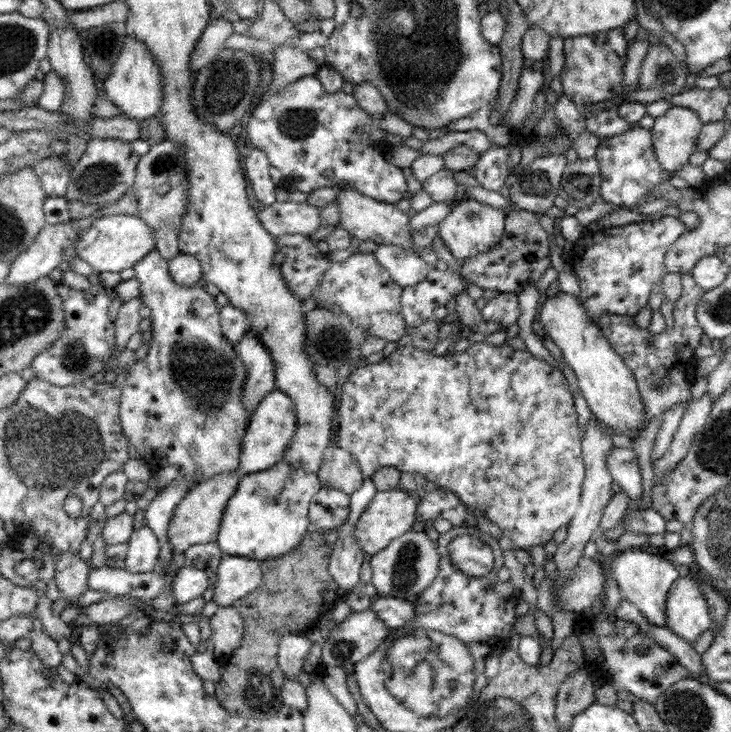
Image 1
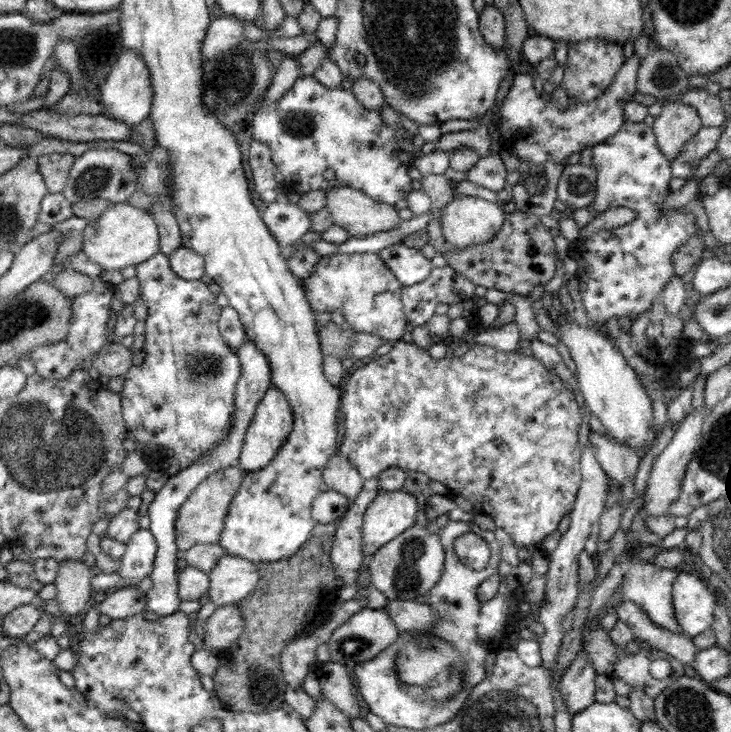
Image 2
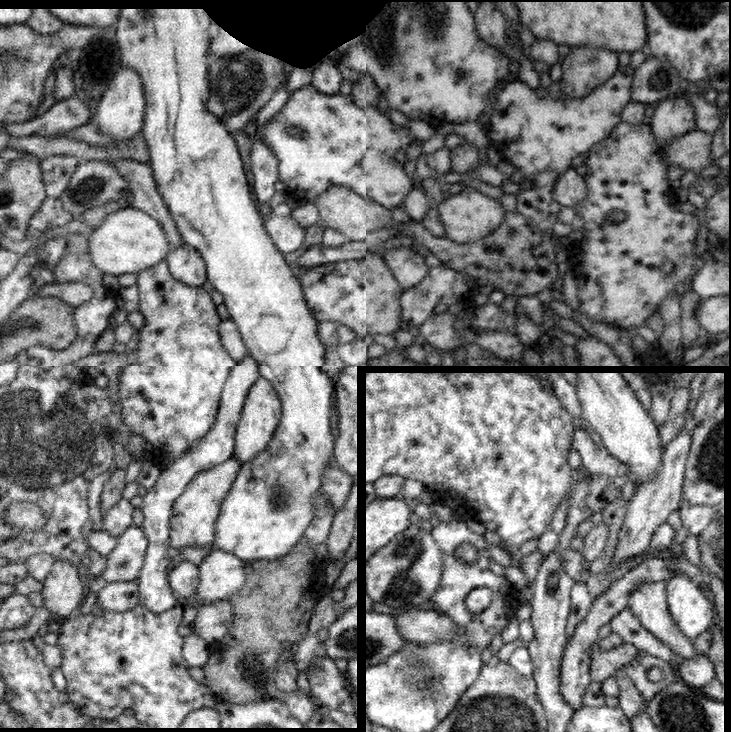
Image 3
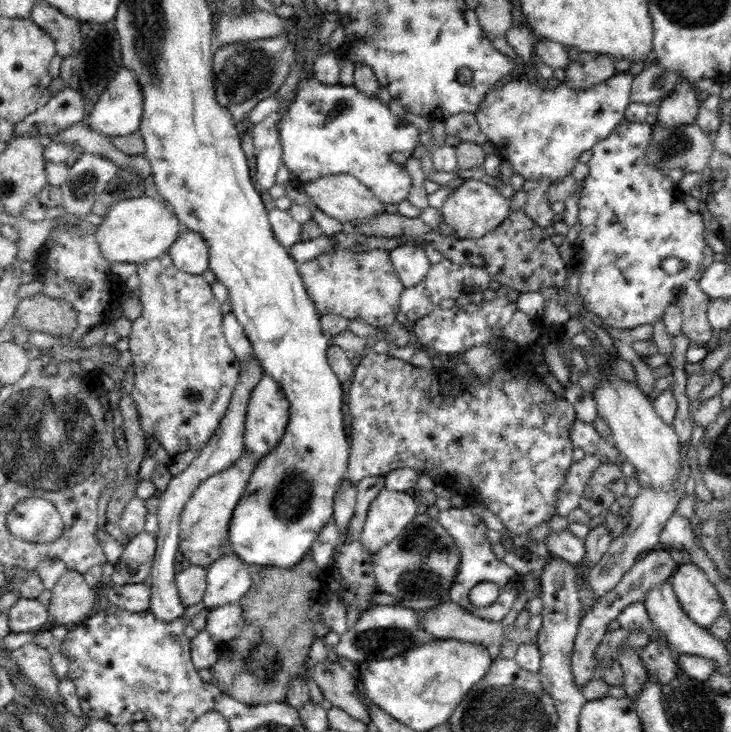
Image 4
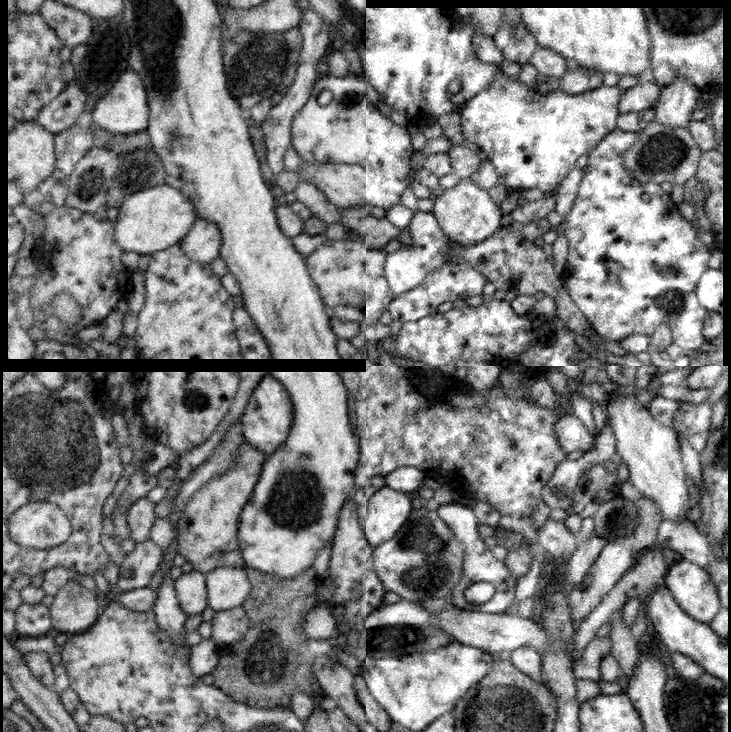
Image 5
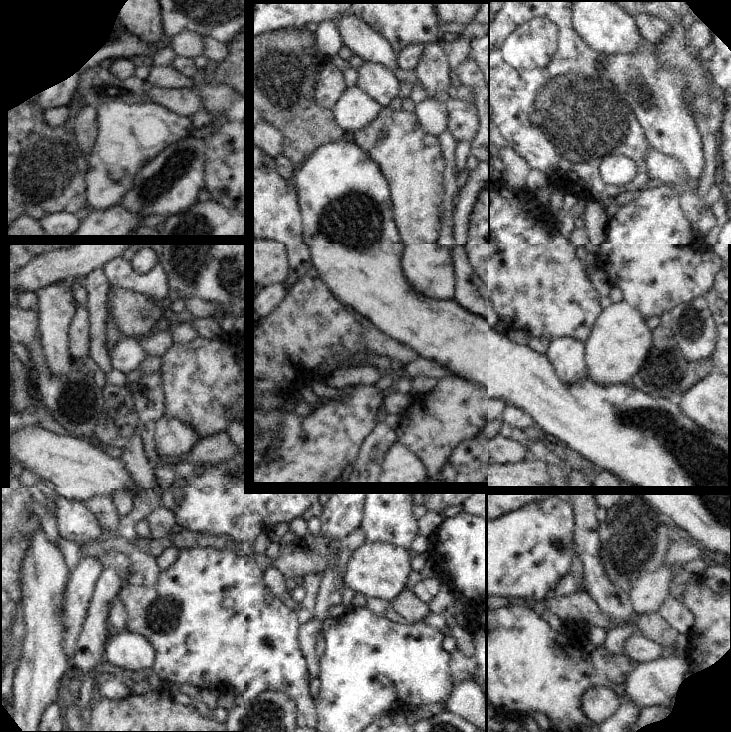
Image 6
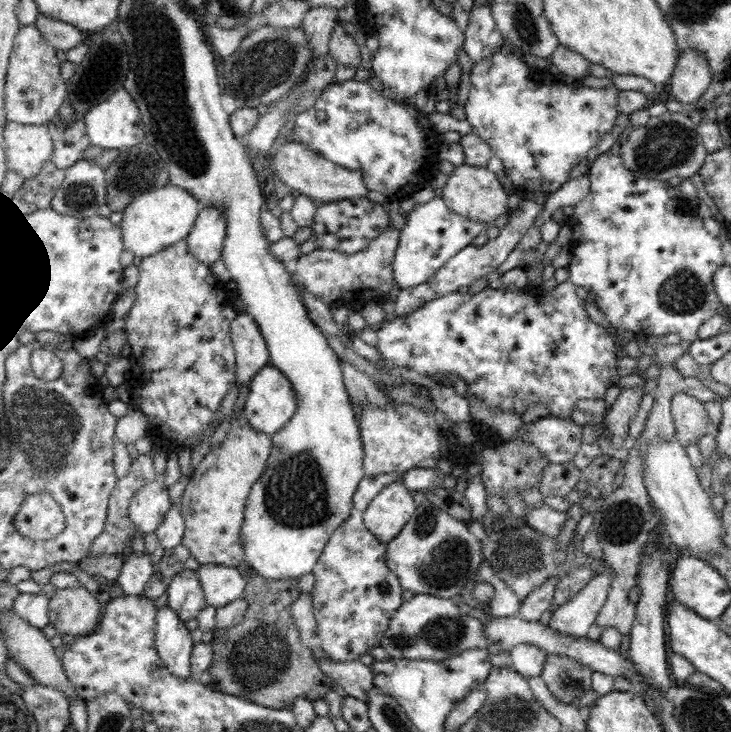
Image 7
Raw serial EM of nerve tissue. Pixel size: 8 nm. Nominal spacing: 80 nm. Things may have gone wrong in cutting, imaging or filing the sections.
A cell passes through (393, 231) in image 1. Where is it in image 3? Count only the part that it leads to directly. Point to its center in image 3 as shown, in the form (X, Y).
(342, 208)

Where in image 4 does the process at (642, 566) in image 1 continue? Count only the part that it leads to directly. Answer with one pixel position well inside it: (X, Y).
(663, 609)

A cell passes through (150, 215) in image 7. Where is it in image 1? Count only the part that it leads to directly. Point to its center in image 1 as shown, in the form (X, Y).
(116, 243)

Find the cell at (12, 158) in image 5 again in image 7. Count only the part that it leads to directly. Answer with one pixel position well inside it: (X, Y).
(29, 149)

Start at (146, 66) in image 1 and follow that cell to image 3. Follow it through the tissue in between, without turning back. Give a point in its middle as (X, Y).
(123, 109)

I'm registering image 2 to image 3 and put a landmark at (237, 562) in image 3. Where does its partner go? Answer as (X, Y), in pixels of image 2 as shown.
(246, 566)

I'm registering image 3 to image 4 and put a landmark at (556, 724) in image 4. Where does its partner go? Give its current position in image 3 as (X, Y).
(548, 731)

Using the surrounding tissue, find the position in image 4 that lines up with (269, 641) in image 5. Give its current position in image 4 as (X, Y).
(266, 636)

